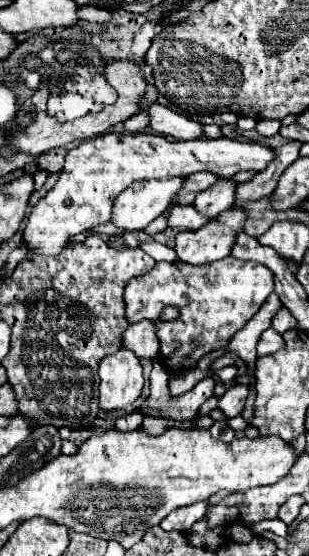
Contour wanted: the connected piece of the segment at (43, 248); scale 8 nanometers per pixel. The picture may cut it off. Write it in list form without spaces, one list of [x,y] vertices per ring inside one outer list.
[[[103,133],[67,153],[59,181],[33,207],[23,229],[23,239],[29,249],[39,249],[45,255],[57,255],[71,235],[85,233],[101,223],[109,223],[117,195],[133,181],[189,177],[197,171],[233,177],[239,171],[265,171],[273,159],[275,149],[267,145],[241,143],[227,137],[205,141],[165,141],[165,137],[151,133]]]

